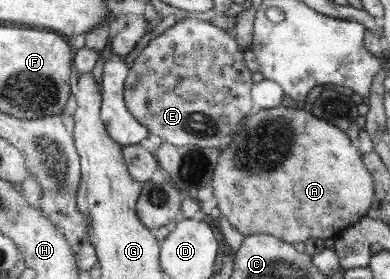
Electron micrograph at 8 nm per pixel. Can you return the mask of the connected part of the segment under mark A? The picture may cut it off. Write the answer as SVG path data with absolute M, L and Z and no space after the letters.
M276 107L276 109L268 109L268 111L266 109L258 109L256 112L247 115L246 119L242 120L242 123L242 130L240 128L240 131L235 131L230 135L231 139L220 148L210 187L212 195L217 199L216 207L219 209L220 215L226 217L228 223L235 227L243 236L266 233L266 235L277 236L278 239L285 240L289 244L300 243L300 241L303 242L312 237L324 240L336 237L338 231L342 231L344 227L356 223L368 213L369 207L373 203L373 178L368 175L369 170L366 171L362 167L360 153L352 147L352 143L348 141L348 137L340 129L324 123L322 119L316 119L316 117L306 113L306 111L300 111L300 109L292 111L288 107Z

